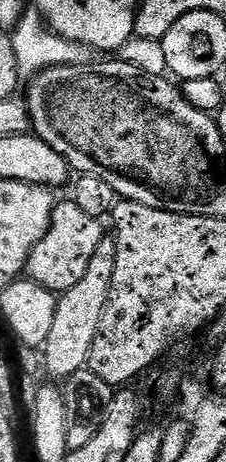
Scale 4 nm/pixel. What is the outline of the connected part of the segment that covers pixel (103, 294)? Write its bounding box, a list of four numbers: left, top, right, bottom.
[41,236,115,379]

